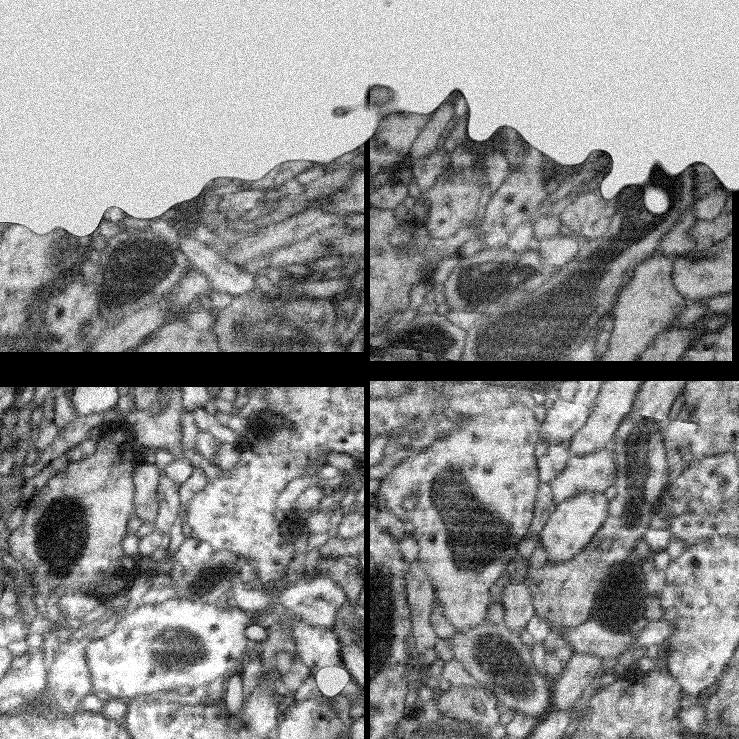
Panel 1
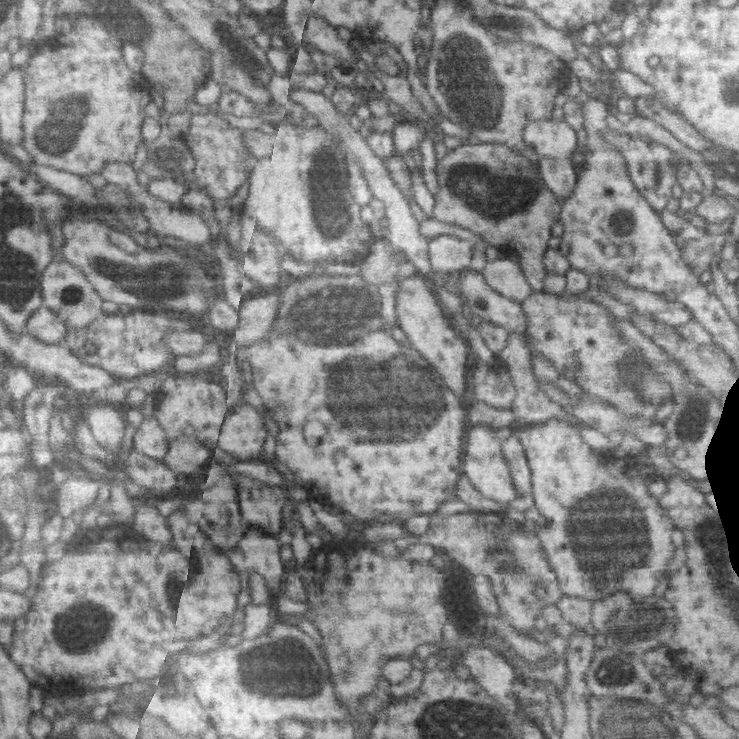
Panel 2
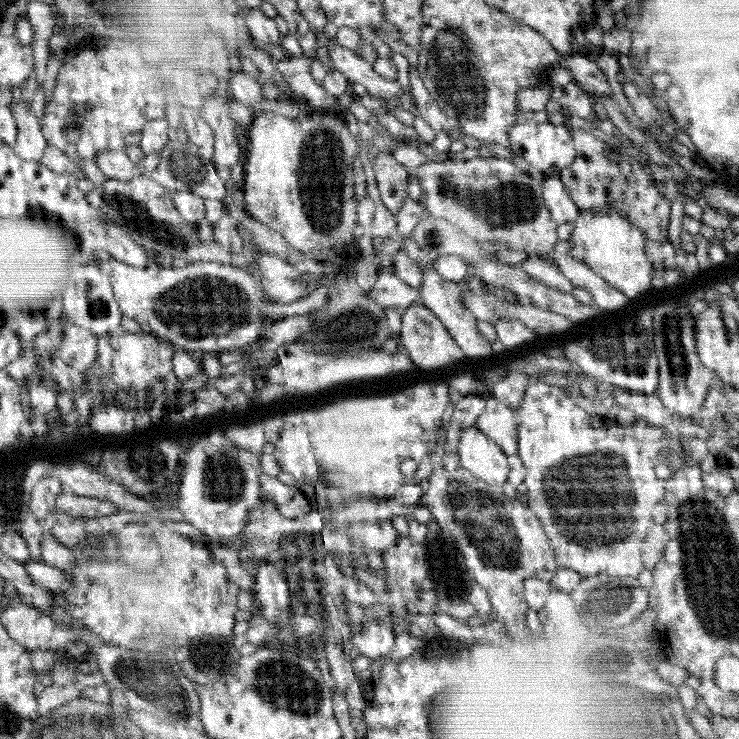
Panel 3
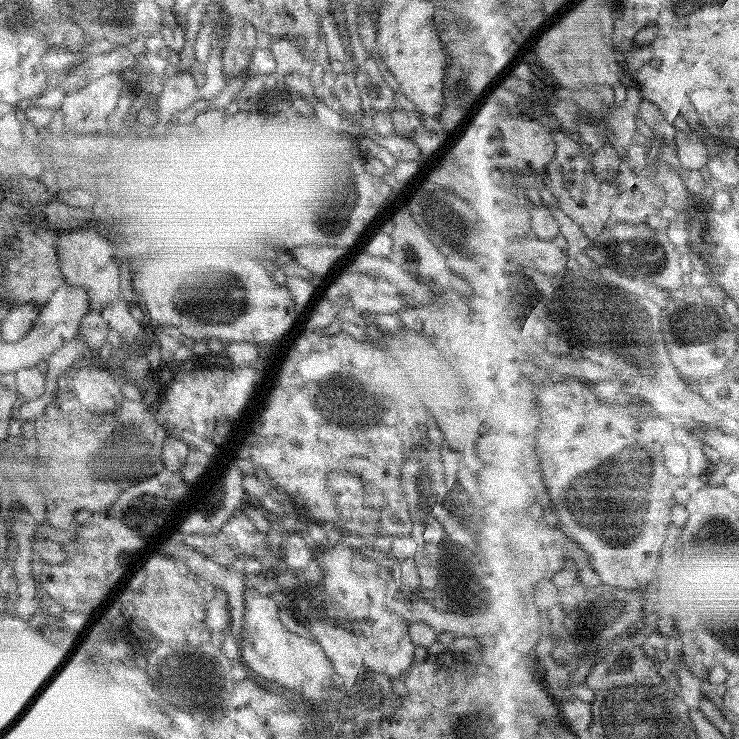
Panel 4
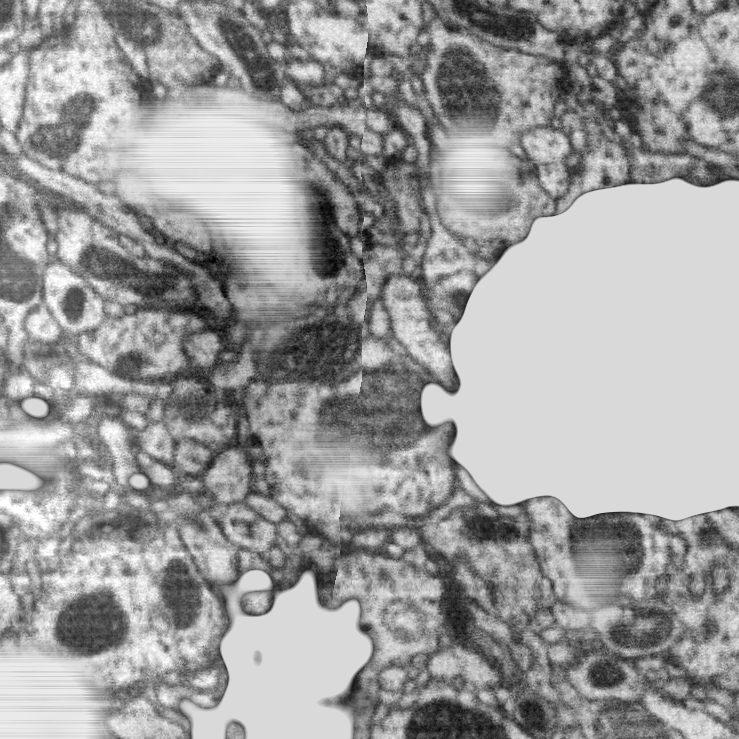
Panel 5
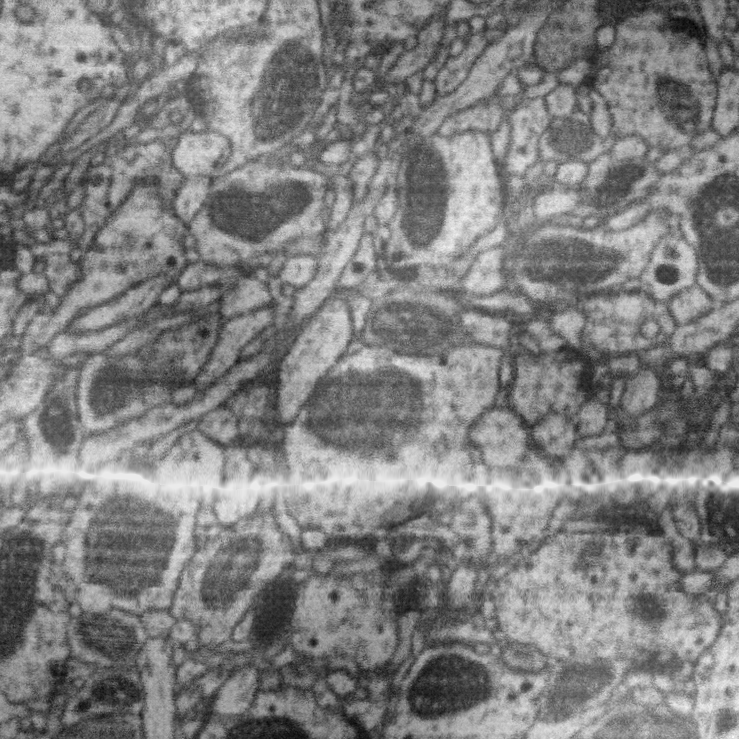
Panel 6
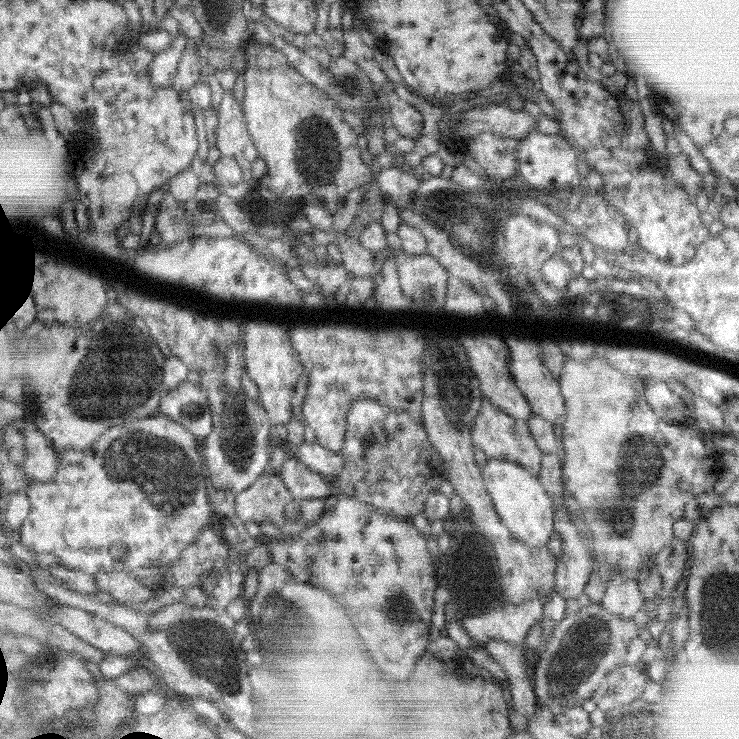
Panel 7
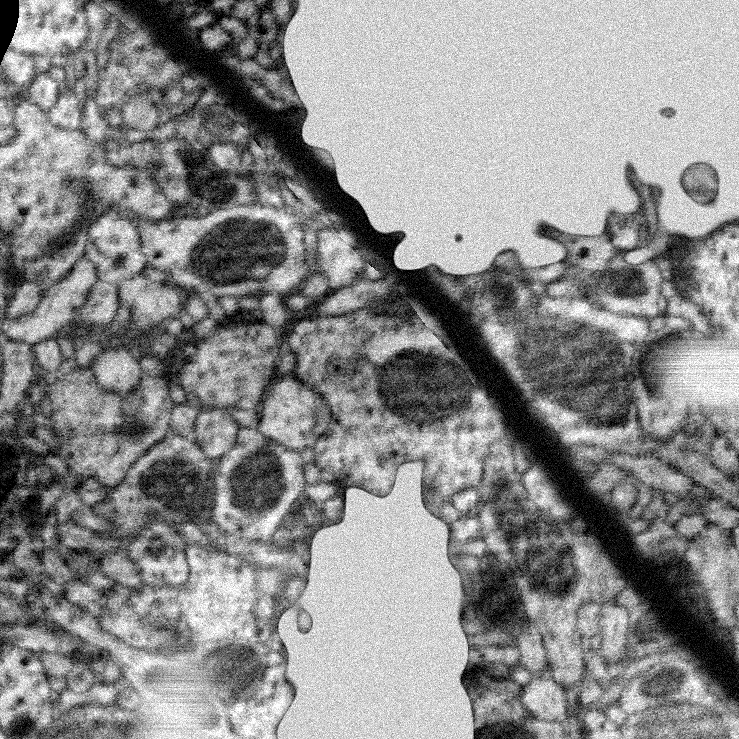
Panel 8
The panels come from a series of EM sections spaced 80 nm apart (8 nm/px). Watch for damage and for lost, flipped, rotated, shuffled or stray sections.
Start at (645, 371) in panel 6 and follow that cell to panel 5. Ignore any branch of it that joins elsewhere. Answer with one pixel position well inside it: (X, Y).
(114, 436)

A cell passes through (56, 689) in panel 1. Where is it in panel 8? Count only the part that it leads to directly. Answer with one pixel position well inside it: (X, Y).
(343, 261)

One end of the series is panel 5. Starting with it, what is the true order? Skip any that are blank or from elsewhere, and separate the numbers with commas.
5, 2, 6, 3, 8, 4, 1, 7

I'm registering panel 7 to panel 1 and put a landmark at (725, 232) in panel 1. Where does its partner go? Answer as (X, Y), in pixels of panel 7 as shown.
(390, 264)

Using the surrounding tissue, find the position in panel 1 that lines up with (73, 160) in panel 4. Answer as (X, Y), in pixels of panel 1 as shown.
(314, 517)

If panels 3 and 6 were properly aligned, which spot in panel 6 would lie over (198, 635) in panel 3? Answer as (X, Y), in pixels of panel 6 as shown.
(531, 637)

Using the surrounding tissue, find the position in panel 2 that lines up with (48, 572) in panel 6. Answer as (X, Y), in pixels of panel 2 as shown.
(687, 555)

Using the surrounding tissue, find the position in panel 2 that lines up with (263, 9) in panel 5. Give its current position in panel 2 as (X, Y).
(259, 12)

